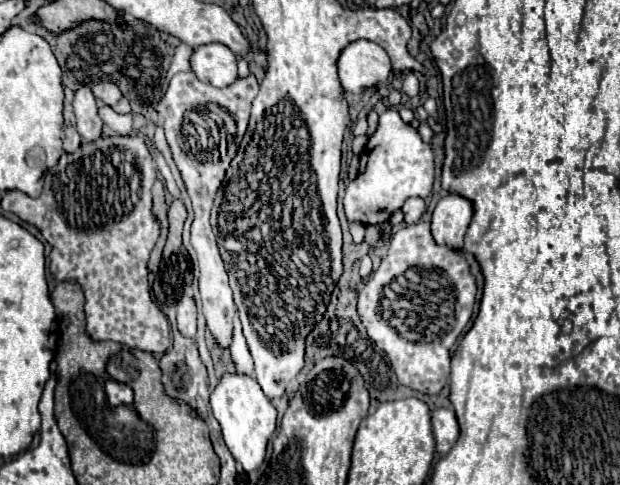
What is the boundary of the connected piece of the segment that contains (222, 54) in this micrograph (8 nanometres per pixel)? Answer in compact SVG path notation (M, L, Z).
M206 44L198 46L190 58L194 74L216 88L230 86L238 78L236 72L236 56L230 48L222 44Z

